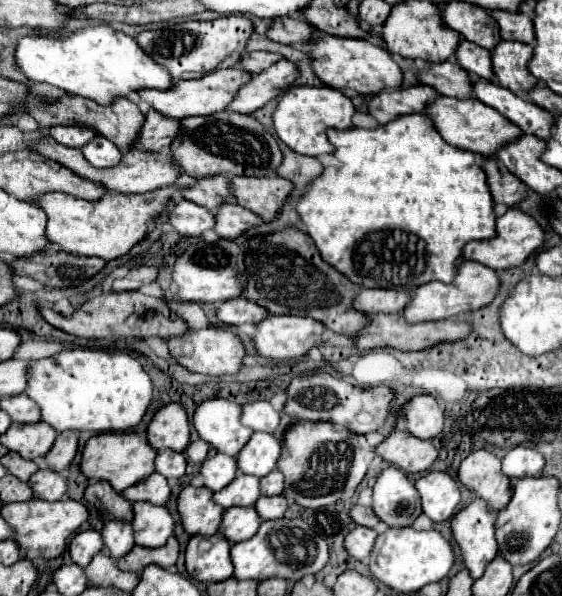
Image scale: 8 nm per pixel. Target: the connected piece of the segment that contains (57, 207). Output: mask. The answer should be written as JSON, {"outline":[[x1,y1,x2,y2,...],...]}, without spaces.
{"outline":[[166,187,156,189,144,195,114,195,106,193,98,201,78,199,68,193,46,193,40,199,36,197,34,203,46,213,48,225,46,225,46,239,66,253,74,255,94,255,102,257,104,261,122,257,130,251,132,245,136,245,146,233,148,223,166,207,168,199,174,195,174,191,180,191,178,187]]}

